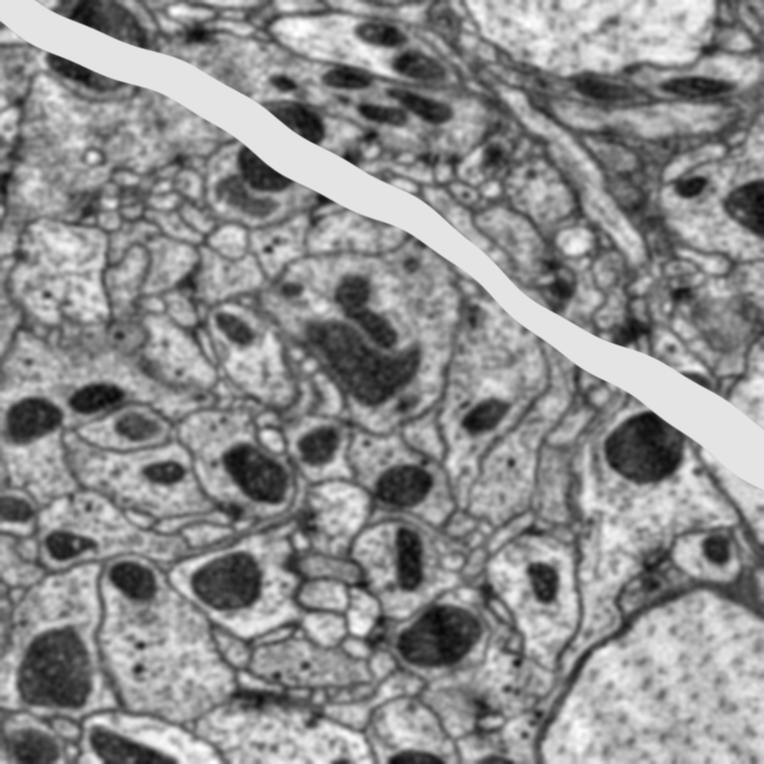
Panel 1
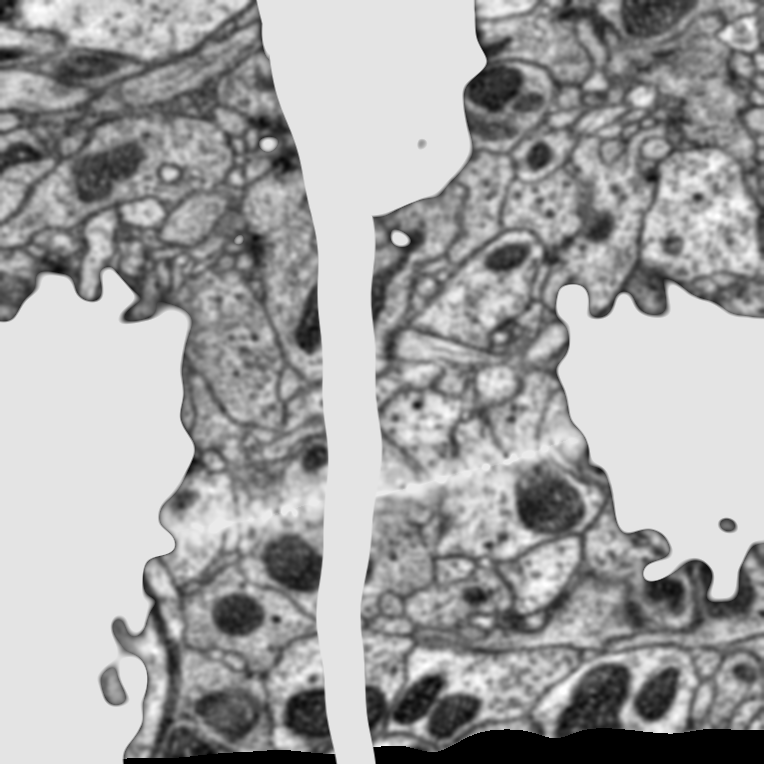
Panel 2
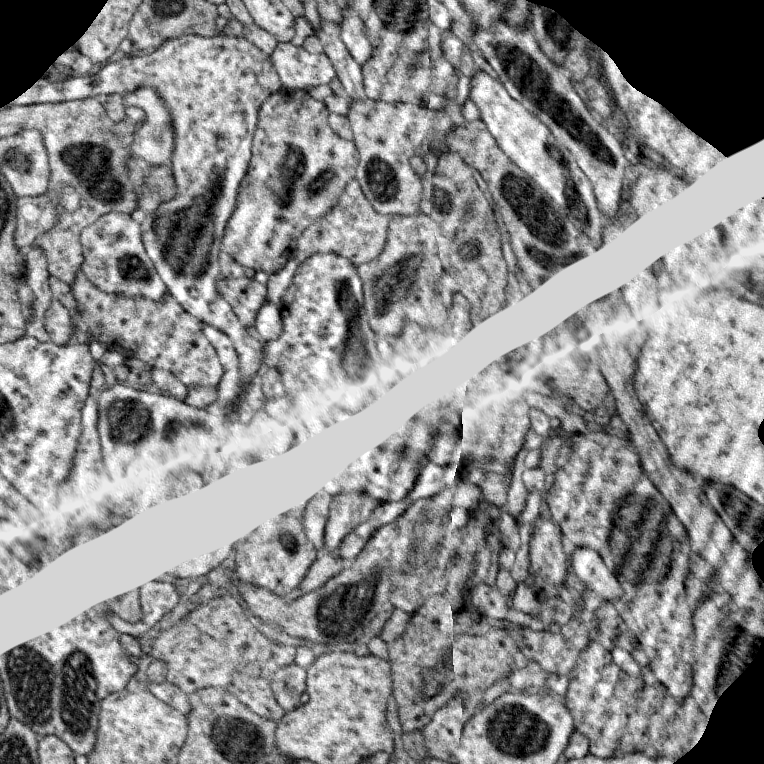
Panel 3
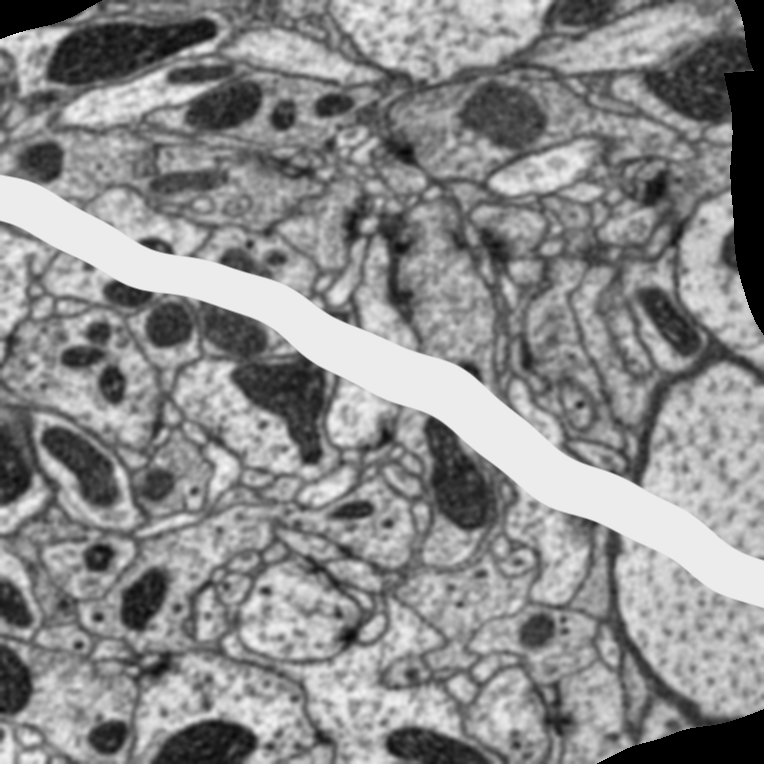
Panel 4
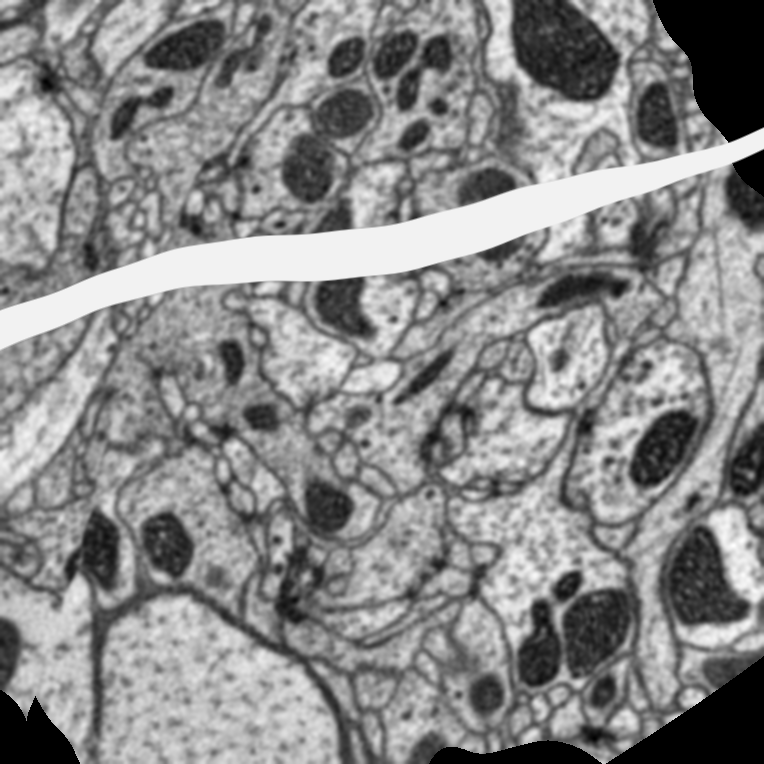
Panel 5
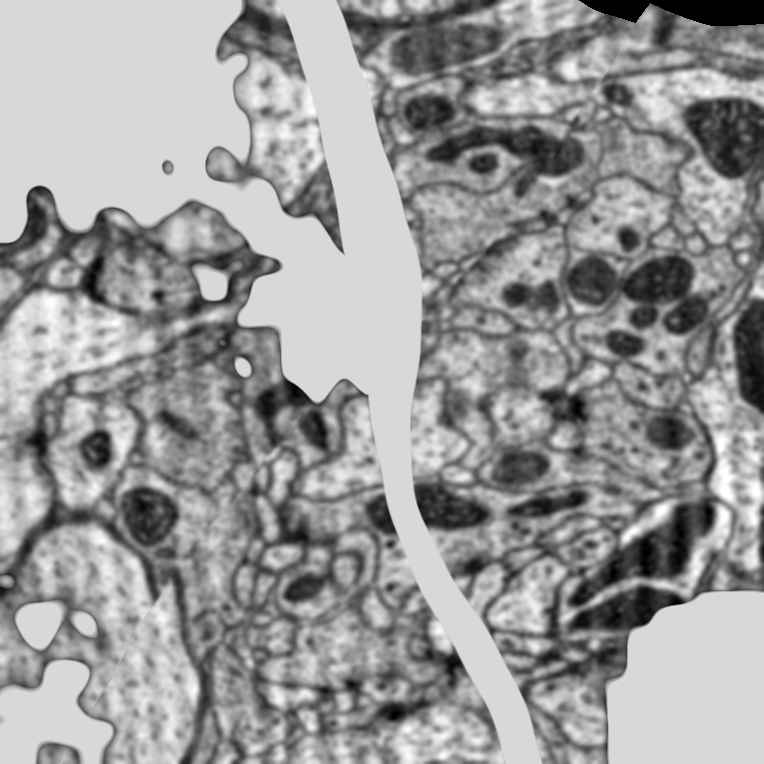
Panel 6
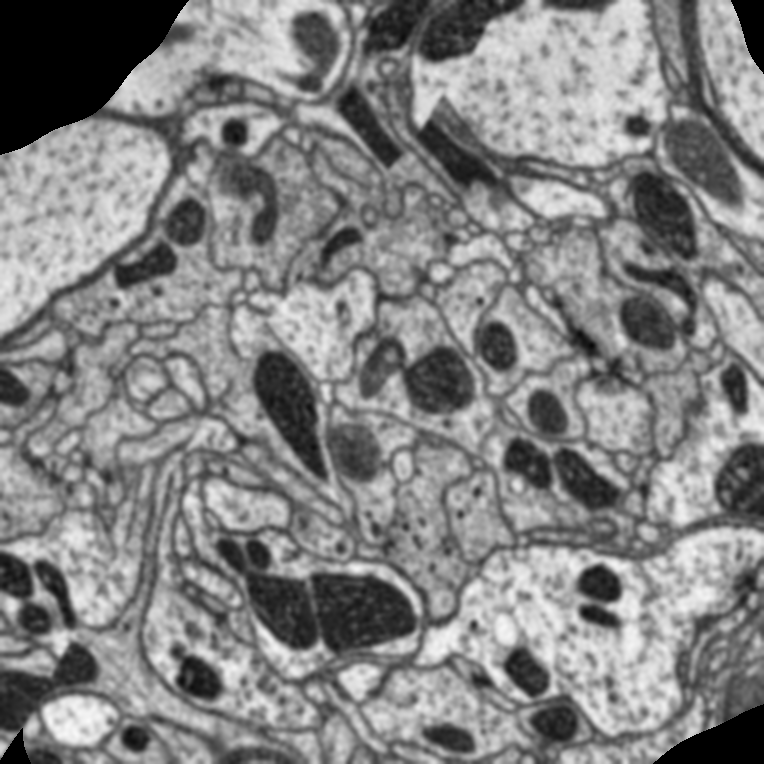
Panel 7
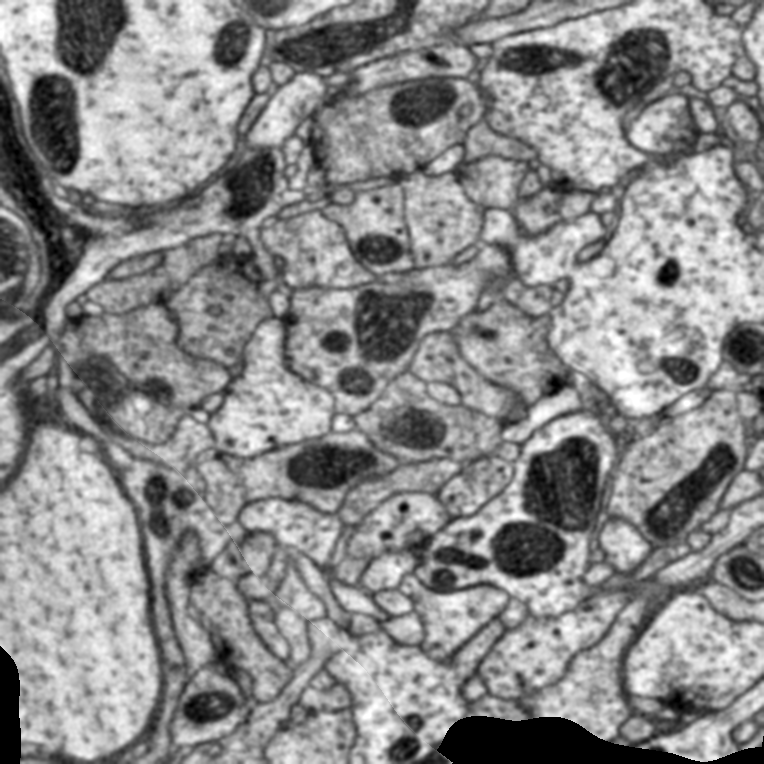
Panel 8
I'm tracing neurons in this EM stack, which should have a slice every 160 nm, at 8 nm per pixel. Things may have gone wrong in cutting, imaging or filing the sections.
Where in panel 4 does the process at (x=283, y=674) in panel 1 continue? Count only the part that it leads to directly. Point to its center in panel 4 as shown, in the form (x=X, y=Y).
(x=404, y=673)

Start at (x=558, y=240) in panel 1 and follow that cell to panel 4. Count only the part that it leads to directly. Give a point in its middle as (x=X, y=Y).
(x=559, y=167)

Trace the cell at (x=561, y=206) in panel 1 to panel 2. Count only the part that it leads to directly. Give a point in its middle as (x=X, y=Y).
(x=121, y=163)

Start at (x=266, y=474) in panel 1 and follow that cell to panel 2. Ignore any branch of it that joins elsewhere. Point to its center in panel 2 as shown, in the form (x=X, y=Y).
(x=516, y=425)

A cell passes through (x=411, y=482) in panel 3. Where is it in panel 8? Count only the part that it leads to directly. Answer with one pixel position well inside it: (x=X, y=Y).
(x=268, y=406)

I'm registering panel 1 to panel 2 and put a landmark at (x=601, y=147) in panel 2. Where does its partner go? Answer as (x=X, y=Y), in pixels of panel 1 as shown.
(x=161, y=222)

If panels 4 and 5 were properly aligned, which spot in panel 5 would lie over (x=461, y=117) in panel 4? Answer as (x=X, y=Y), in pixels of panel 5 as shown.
(x=45, y=278)

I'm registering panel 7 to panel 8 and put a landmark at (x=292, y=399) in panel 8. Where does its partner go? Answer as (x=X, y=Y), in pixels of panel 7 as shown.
(x=325, y=331)

